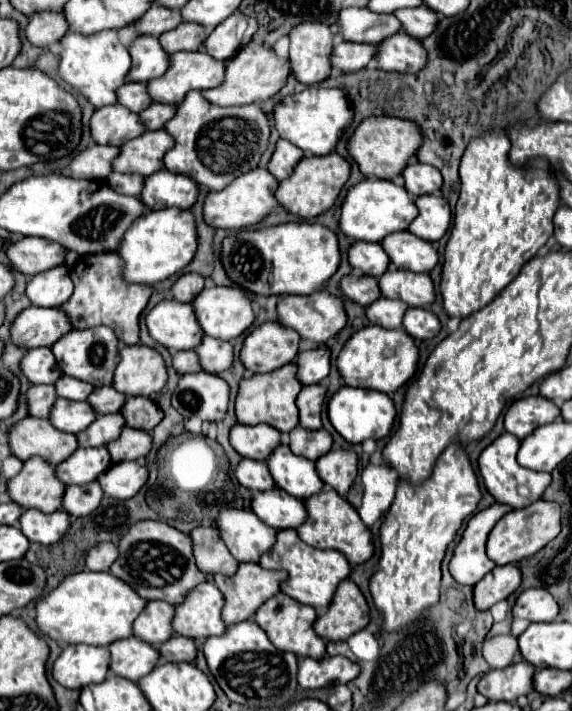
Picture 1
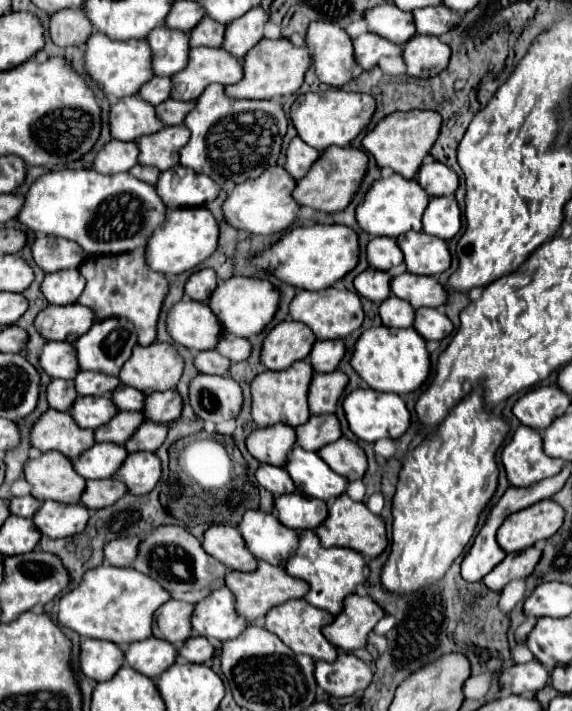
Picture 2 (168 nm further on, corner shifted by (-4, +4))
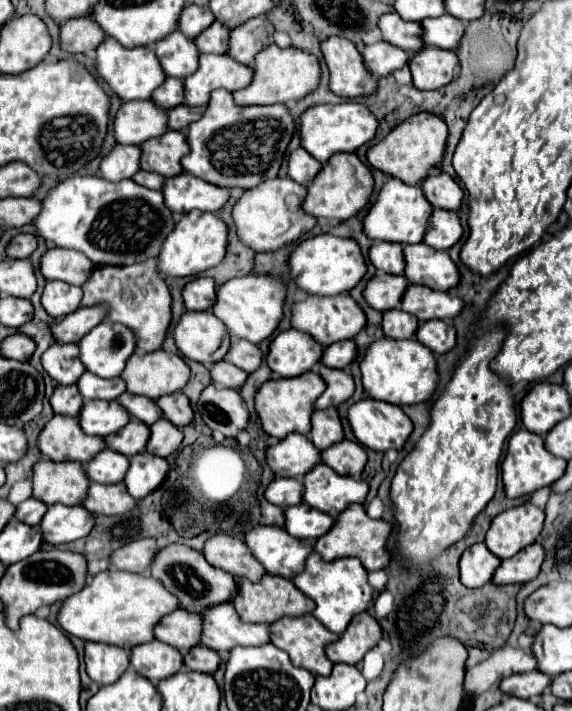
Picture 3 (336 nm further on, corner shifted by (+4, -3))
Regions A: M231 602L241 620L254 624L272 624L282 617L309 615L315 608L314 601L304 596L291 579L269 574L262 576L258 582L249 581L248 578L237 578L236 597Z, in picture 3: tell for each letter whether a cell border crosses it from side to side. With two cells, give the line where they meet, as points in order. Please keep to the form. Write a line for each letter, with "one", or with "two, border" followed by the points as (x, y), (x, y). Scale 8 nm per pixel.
A: one

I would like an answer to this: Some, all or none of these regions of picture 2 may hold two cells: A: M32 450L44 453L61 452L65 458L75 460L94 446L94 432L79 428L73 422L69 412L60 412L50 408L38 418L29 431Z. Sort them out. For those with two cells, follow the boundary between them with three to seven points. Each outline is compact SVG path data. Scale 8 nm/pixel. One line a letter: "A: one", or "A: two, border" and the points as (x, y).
A: one

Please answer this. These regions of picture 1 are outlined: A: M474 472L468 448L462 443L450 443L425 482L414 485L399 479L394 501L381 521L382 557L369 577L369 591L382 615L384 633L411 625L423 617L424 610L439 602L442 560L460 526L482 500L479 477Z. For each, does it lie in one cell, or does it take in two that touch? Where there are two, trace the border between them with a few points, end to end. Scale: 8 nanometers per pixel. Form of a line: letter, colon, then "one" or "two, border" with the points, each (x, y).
A: one

